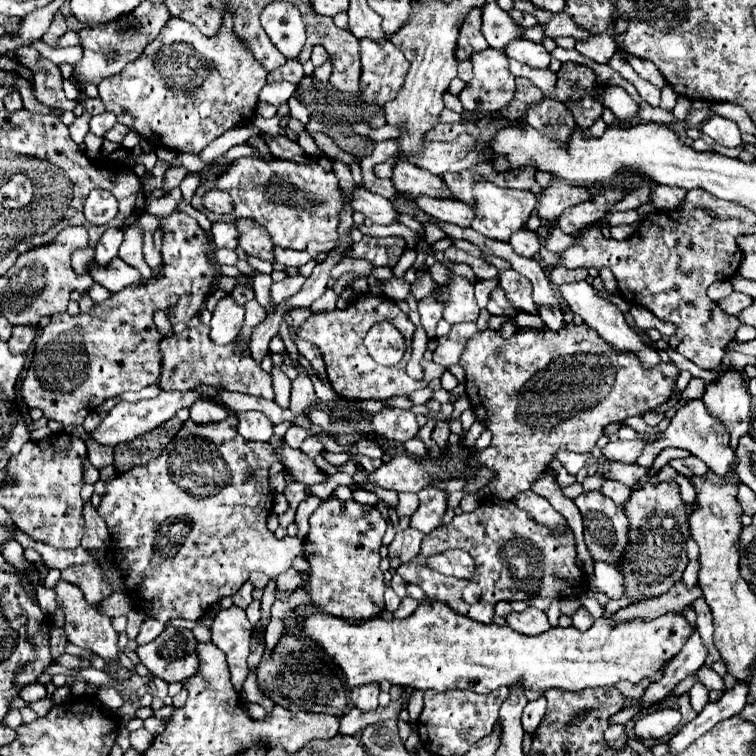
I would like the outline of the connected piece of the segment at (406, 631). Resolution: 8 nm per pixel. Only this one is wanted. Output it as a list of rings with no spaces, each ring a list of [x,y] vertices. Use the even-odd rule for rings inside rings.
[[[424,600],[416,612],[404,620],[384,620],[370,618],[364,624],[352,624],[348,620],[328,616],[328,614],[312,614],[302,620],[302,636],[312,638],[320,644],[332,660],[342,668],[348,684],[360,686],[366,682],[382,682],[388,680],[398,686],[410,686],[416,690],[472,690],[478,694],[490,694],[500,686],[520,684],[524,690],[546,692],[550,688],[580,692],[586,688],[598,686],[614,686],[620,680],[628,680],[638,684],[640,680],[656,682],[662,678],[662,668],[670,662],[680,648],[690,638],[690,622],[680,612],[666,612],[654,620],[628,620],[614,622],[598,618],[588,632],[578,632],[574,626],[570,628],[550,628],[542,634],[524,636],[514,632],[508,626],[496,624],[480,624],[462,614],[456,614],[448,604],[440,600]]]

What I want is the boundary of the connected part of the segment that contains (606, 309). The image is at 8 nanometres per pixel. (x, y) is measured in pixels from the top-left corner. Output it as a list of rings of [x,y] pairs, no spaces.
[[[586,280],[584,282],[572,282],[572,284],[562,284],[558,286],[558,292],[560,296],[566,300],[566,304],[570,306],[570,310],[578,316],[582,316],[582,320],[594,328],[600,336],[604,336],[604,340],[608,340],[610,344],[614,344],[614,348],[620,348],[620,350],[626,350],[626,352],[636,352],[636,356],[640,356],[644,368],[654,368],[656,364],[660,364],[660,356],[646,348],[642,344],[642,340],[632,332],[632,328],[626,324],[622,312],[616,308],[616,304],[612,304],[610,300],[606,300],[602,294],[598,294]]]

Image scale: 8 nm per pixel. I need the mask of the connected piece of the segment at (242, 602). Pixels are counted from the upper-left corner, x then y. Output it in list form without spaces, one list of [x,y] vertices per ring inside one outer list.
[[[244,582],[242,584],[242,588],[236,592],[236,596],[234,596],[234,604],[238,606],[238,608],[242,608],[242,610],[246,610],[248,608],[248,604],[252,602],[252,582]]]

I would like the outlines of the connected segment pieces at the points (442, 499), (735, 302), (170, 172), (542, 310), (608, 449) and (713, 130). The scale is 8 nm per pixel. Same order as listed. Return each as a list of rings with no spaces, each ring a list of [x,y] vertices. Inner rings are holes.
[[[436,486],[424,488],[422,492],[418,492],[418,498],[420,498],[420,506],[412,514],[410,526],[428,534],[440,526],[440,522],[446,514],[446,508],[448,508],[448,504],[446,504],[448,500],[446,500],[446,494]]]
[[[732,292],[730,296],[718,300],[718,306],[730,316],[736,316],[738,312],[742,312],[750,304],[752,304],[752,298],[748,298],[746,294],[740,294],[740,292]]]
[[[168,168],[166,170],[166,174],[164,174],[164,192],[168,194],[174,186],[180,186],[180,182],[182,182],[182,178],[186,176],[188,172],[184,170],[184,168]]]
[[[538,304],[538,314],[542,316],[544,324],[552,330],[556,328],[562,328],[564,326],[564,316],[562,316],[562,310],[556,308],[556,306],[544,306],[544,304]]]
[[[612,438],[612,442],[602,448],[602,454],[608,460],[614,460],[614,462],[634,464],[644,446],[646,444],[640,442],[640,440],[620,440],[620,438]]]
[[[712,116],[710,120],[706,120],[702,124],[702,132],[708,134],[714,142],[728,146],[728,148],[736,148],[742,144],[742,134],[740,134],[736,122],[722,118],[722,116]]]

